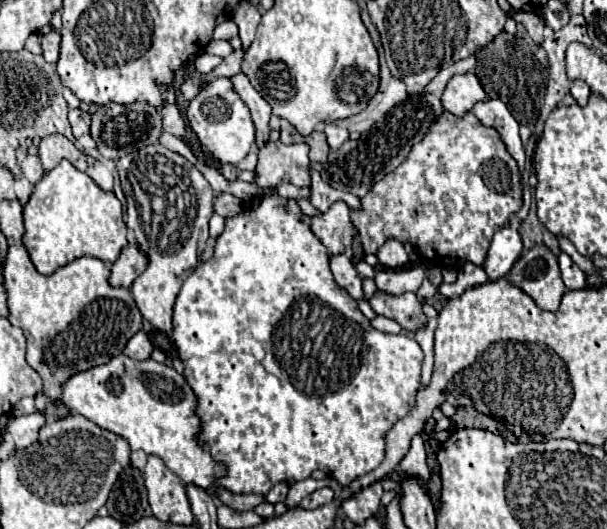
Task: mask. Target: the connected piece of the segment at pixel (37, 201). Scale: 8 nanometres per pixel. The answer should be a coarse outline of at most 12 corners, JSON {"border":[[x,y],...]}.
{"border":[[61,161],[23,207],[23,245],[51,275],[127,245],[119,199]]}

